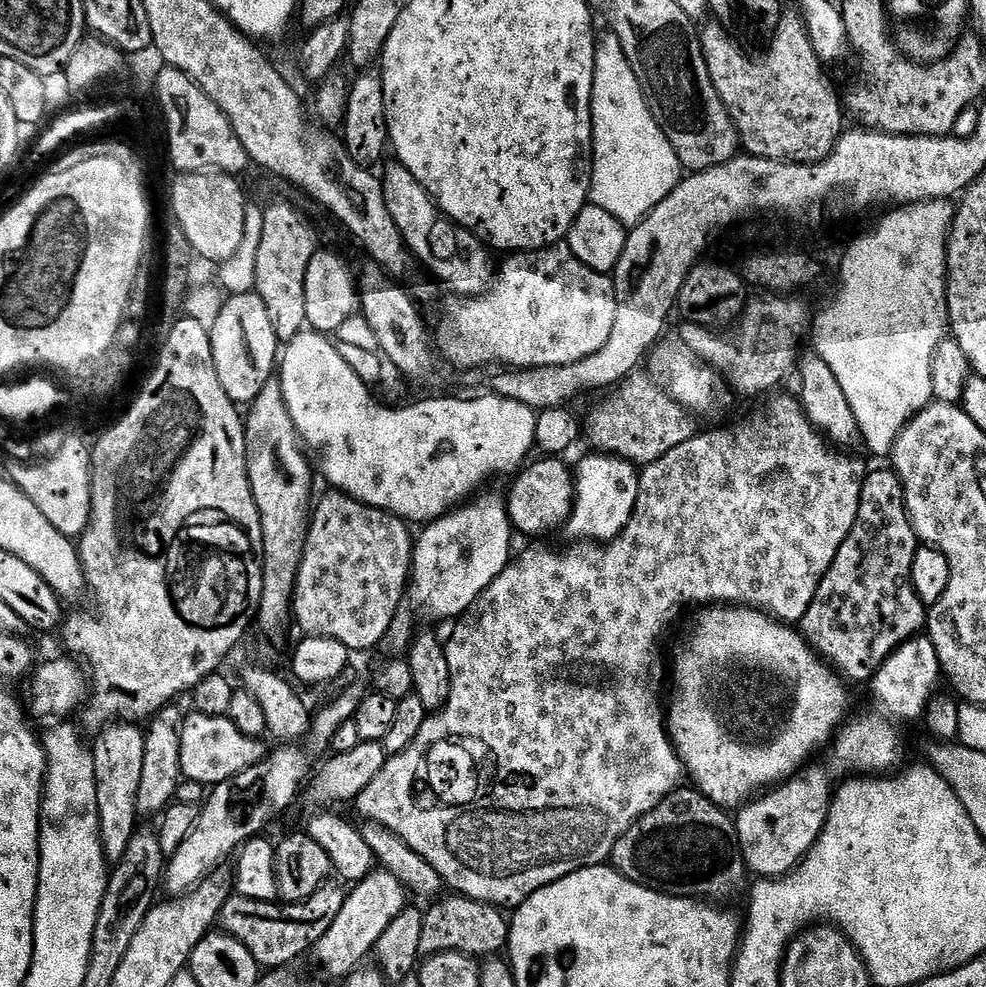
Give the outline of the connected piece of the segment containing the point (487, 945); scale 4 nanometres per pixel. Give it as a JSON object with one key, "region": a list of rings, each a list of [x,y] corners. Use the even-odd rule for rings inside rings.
{"region":[[[448,894],[431,906],[432,909],[423,913],[421,953],[460,952],[475,958],[492,958],[507,949],[510,920],[495,904],[483,904],[468,896]]]}

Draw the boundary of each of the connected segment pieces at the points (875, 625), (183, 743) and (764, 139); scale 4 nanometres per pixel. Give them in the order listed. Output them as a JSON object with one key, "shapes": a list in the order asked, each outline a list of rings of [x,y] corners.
{"shapes":[[[[893,469],[869,471],[863,482],[863,488],[860,491],[858,518],[855,520],[855,526],[846,538],[846,541],[839,547],[838,554],[835,555],[835,560],[831,564],[830,570],[823,576],[822,582],[819,583],[818,590],[815,591],[815,598],[811,600],[810,606],[806,610],[800,621],[801,633],[806,637],[809,644],[820,653],[821,657],[832,664],[843,677],[849,681],[864,680],[869,681],[875,676],[878,668],[884,664],[890,653],[900,648],[906,641],[919,635],[927,625],[927,605],[920,599],[919,594],[915,590],[912,580],[913,561],[915,554],[920,546],[920,541],[916,537],[916,532],[913,530],[912,523],[909,520],[908,508],[905,506],[904,487],[901,480],[896,475]]],[[[193,711],[185,715],[180,729],[180,770],[183,779],[196,780],[203,786],[226,783],[265,759],[264,742],[260,738],[248,737],[228,716],[203,716],[201,712]]],[[[800,14],[781,15],[780,23],[774,29],[774,35],[776,37],[772,40],[772,49],[768,52],[768,64],[760,68],[760,85],[757,88],[755,62],[736,45],[737,37],[723,23],[712,22],[708,29],[703,29],[700,32],[700,45],[704,47],[710,78],[726,110],[732,116],[732,123],[736,125],[738,140],[743,151],[756,158],[816,164],[835,150],[836,143],[846,128],[844,125],[846,112],[842,107],[841,97],[840,100],[836,97],[836,92],[832,89],[827,74],[824,73],[825,62],[814,52],[803,17]]]]}

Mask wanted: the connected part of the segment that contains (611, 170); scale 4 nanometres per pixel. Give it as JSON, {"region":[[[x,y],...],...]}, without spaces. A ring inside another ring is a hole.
{"region":[[[608,30],[596,42],[592,87],[591,203],[614,214],[625,226],[635,226],[668,197],[682,179],[676,148],[660,129],[616,33]]]}

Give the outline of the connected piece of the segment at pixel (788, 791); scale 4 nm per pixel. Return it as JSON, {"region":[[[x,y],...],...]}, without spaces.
{"region":[[[808,766],[791,780],[765,791],[759,798],[743,805],[735,817],[736,837],[740,840],[740,846],[744,854],[744,863],[749,869],[757,872],[760,878],[775,878],[791,872],[805,856],[813,844],[816,843],[824,823],[828,817],[828,805],[831,804],[834,795],[834,783],[832,776],[824,768],[812,768]]]}

